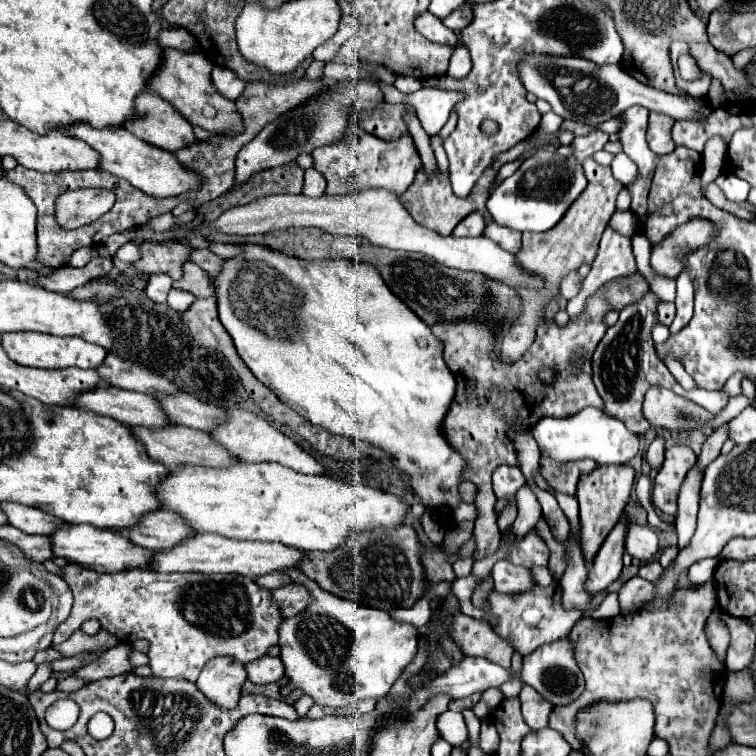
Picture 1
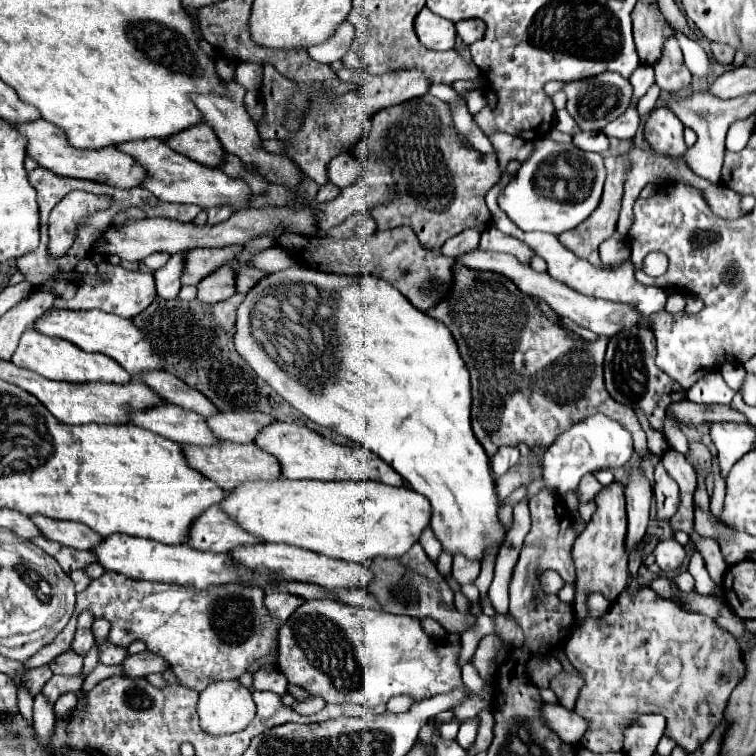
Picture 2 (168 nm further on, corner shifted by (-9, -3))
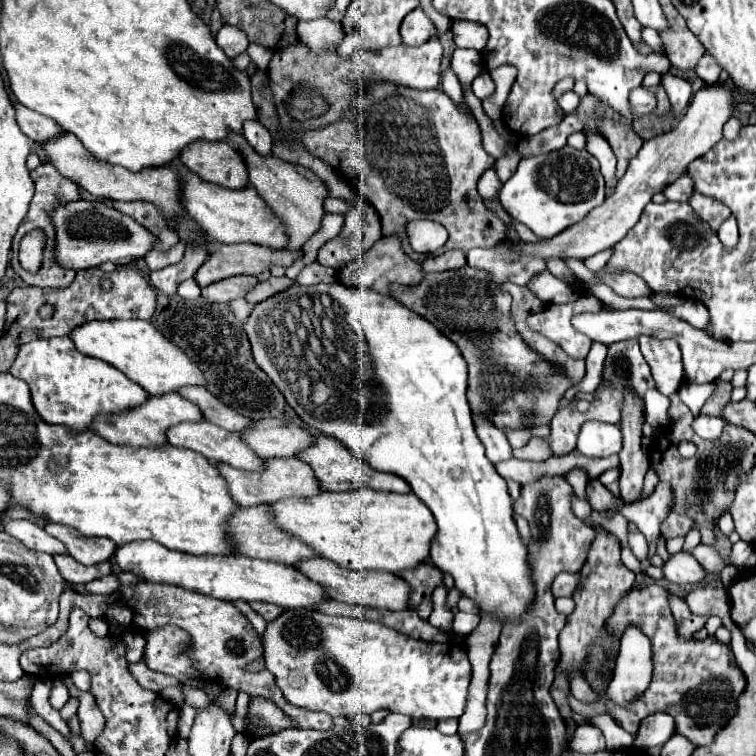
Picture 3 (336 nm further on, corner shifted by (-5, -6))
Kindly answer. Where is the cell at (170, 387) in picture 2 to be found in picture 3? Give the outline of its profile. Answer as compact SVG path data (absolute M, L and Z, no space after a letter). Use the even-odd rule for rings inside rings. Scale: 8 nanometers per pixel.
M185 386L185 390L179 390L177 394L187 398L189 402L193 402L203 412L205 420L209 420L209 422L213 422L213 424L217 424L229 432L239 432L251 424L249 418L241 416L239 412L235 412L229 406L225 406L223 402L219 402L203 386Z

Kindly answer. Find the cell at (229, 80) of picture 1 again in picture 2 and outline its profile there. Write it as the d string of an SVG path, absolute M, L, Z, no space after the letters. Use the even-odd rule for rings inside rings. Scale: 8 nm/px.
M239 63L237 65L237 83L241 83L247 91L255 91L261 87L261 77L263 77L263 65L257 63Z

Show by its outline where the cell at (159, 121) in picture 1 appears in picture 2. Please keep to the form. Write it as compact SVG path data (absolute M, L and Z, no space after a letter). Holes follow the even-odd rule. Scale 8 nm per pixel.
M199 123L169 137L167 145L205 167L219 167L225 161L225 149L207 123Z

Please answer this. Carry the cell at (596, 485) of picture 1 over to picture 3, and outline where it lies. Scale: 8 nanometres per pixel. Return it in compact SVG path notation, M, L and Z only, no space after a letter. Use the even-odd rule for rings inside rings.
M597 532L595 540L589 546L589 554L585 560L585 566L579 570L579 586L573 592L573 600L575 600L575 610L567 616L567 624L565 630L561 630L561 662L557 664L555 669L555 678L553 686L551 686L551 696L561 712L561 716L567 722L567 740L573 734L573 726L575 722L571 720L571 708L567 706L567 692L569 692L569 678L567 678L567 670L569 668L581 668L587 660L587 646L591 642L599 642L603 646L609 646L609 638L605 638L603 626L605 620L609 618L609 614L613 612L613 606L621 600L621 596L625 592L629 592L633 588L635 582L635 574L621 564L621 548L619 548L619 540L609 534L609 532Z

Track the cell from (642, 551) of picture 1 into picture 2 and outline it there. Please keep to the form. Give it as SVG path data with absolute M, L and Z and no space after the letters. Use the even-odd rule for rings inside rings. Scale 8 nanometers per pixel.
M675 539L659 541L653 553L655 553L655 557L657 557L657 565L659 565L661 571L665 571L665 573L677 571L677 569L683 565L685 557L687 557L687 551L683 549L683 545L679 545Z

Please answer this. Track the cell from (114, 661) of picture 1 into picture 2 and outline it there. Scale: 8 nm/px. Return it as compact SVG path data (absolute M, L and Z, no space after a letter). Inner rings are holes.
M143 651L137 655L127 655L123 667L127 677L147 677L151 673L163 673L167 669L167 661L157 653Z

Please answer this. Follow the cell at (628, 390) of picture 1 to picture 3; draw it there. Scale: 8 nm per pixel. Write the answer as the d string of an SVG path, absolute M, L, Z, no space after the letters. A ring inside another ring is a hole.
M623 340L609 346L603 368L603 382L619 390L631 390L641 400L647 390L655 388L653 376L637 340Z

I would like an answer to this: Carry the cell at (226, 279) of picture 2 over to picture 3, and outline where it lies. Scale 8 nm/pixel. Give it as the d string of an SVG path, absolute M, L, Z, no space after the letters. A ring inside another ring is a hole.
M233 276L233 278L225 278L221 282L215 282L213 286L205 286L201 296L209 302L225 304L235 298L243 298L255 284L257 284L255 276Z

